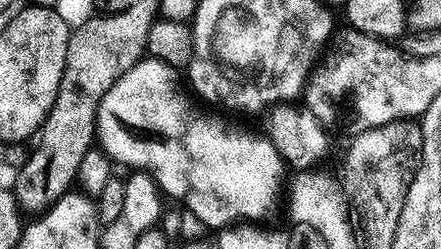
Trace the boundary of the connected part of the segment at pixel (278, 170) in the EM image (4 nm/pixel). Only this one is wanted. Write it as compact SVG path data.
M142 58L138 64L131 66L131 70L127 70L127 74L123 74L123 78L119 78L119 82L115 82L115 86L111 86L111 90L103 96L103 102L97 111L96 143L101 145L102 151L108 153L110 160L116 162L118 165L126 164L126 169L148 172L162 193L168 199L169 196L173 199L170 201L180 202L187 209L187 212L187 207L189 207L190 213L188 212L188 215L190 217L193 215L195 219L202 220L207 227L213 228L212 230L225 230L230 226L240 225L242 223L240 220L257 220L260 216L267 215L272 210L273 203L277 200L277 195L281 192L281 183L284 182L285 170L287 171L287 164L282 160L278 150L276 150L276 146L264 135L262 137L252 136L251 133L244 132L241 128L229 129L219 117L208 116L205 112L197 113L196 106L189 101L190 93L186 91L183 84L183 89L181 89L181 84L177 81L177 76L179 76L178 69L170 68L168 64L164 64L161 60L152 58Z

